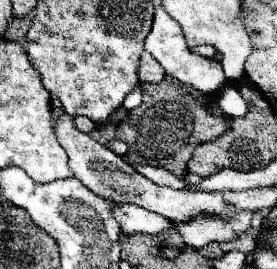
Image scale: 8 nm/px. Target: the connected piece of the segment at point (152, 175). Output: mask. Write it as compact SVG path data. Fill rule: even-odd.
M133 164L133 168L137 172L141 172L143 176L147 176L151 182L159 184L159 186L169 186L169 188L183 188L187 182L175 178L171 172L167 172L165 168L153 168L153 166L145 166L145 164Z

